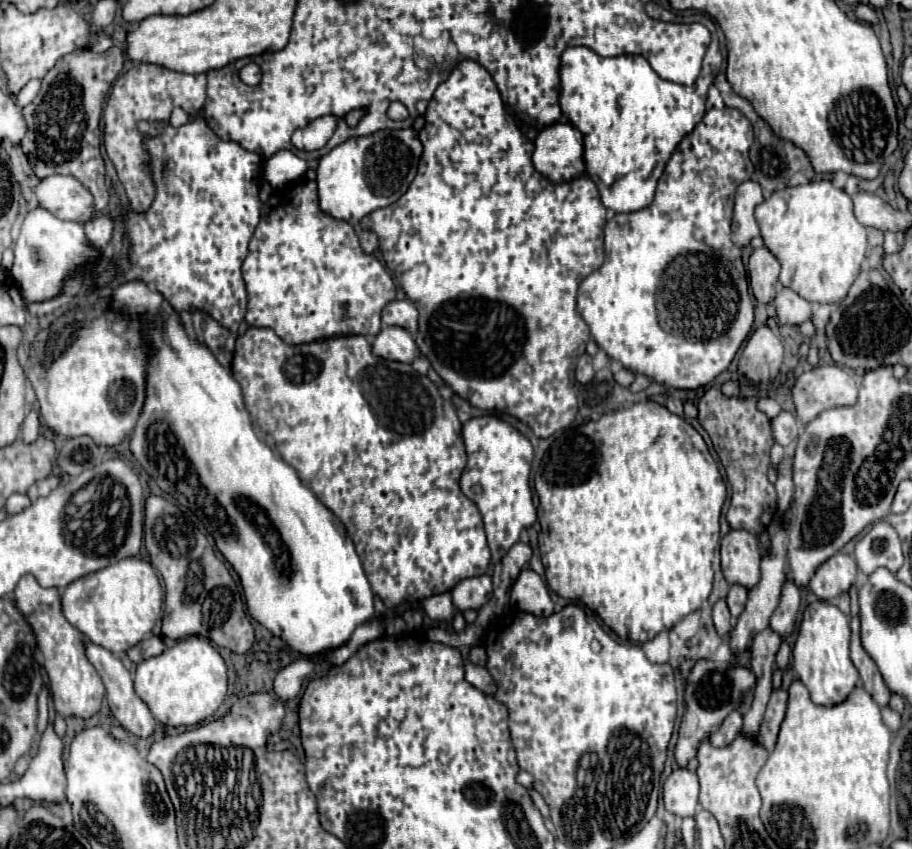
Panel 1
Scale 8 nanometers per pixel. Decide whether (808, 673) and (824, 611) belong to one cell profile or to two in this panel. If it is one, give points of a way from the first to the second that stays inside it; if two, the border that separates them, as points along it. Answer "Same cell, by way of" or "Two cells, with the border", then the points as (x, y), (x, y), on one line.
Same cell, by way of (806, 653), (816, 647), (815, 621)

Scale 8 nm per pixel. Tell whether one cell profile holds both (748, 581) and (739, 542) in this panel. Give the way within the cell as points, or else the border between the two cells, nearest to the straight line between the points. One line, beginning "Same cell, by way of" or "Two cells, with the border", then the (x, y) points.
Same cell, by way of (750, 562)

